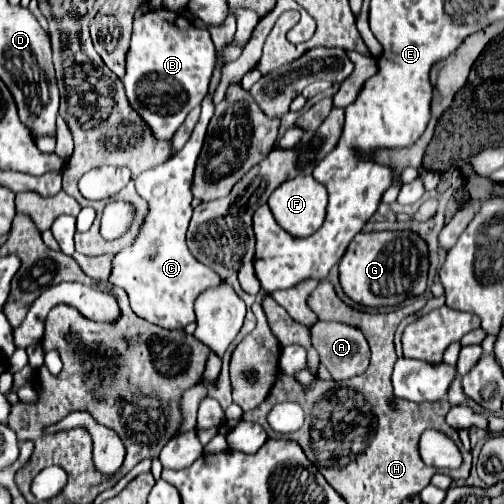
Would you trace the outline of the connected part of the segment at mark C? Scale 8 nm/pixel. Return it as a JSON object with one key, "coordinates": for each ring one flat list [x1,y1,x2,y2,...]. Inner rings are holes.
{"coordinates":[[236,9,234,13,236,13,238,29,234,33,234,39,222,51,216,53,218,63,214,67,210,89,202,101,202,113,200,113,198,123,190,135,188,143,178,153,174,153,166,163,144,171,135,180,138,194,148,202,150,209,148,209,148,215,146,215,146,219,138,231,136,241,112,257,112,273,110,273,108,281,116,287,122,287,128,293,130,307,136,315,144,317,146,321,152,321,154,325,166,327,166,329,182,329,188,323,192,323,196,319,196,315,194,315,196,297,202,291,220,285,220,277,212,269,208,269,206,265,198,263,192,257,192,253,186,247,184,235,188,229,188,221,192,217,190,185,192,185,194,165,196,165,196,159,198,159,202,143,204,143,208,121,214,113,212,93,216,91,216,87,220,83,220,69,228,61,234,61,236,57,240,57,244,45,248,43,248,37,250,37,254,25,260,19,254,11]]}

